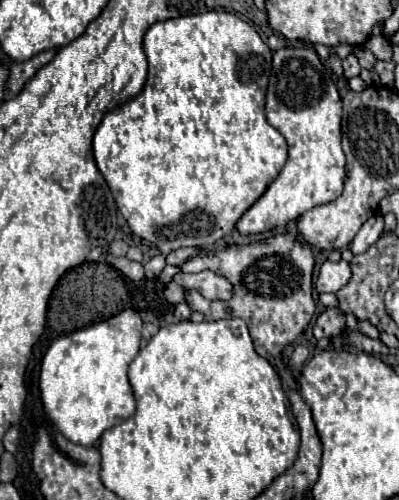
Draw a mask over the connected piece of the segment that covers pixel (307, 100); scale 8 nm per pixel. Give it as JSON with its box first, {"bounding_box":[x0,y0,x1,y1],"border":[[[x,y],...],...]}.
{"bounding_box":[236,46,346,234],"border":[[[286,46],[274,52],[274,66],[266,94],[266,118],[288,142],[288,162],[266,192],[244,212],[236,228],[240,234],[260,234],[296,220],[306,210],[340,196],[346,158],[342,152],[342,100],[312,46]]]}

